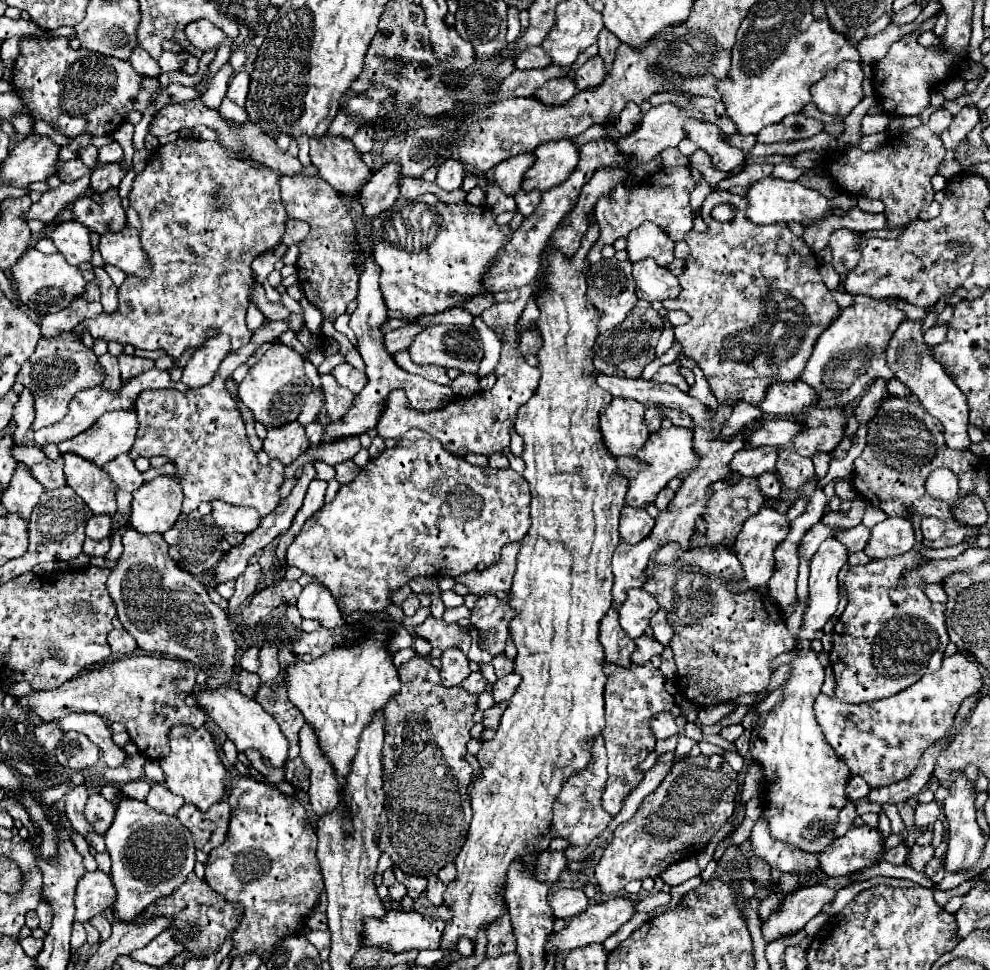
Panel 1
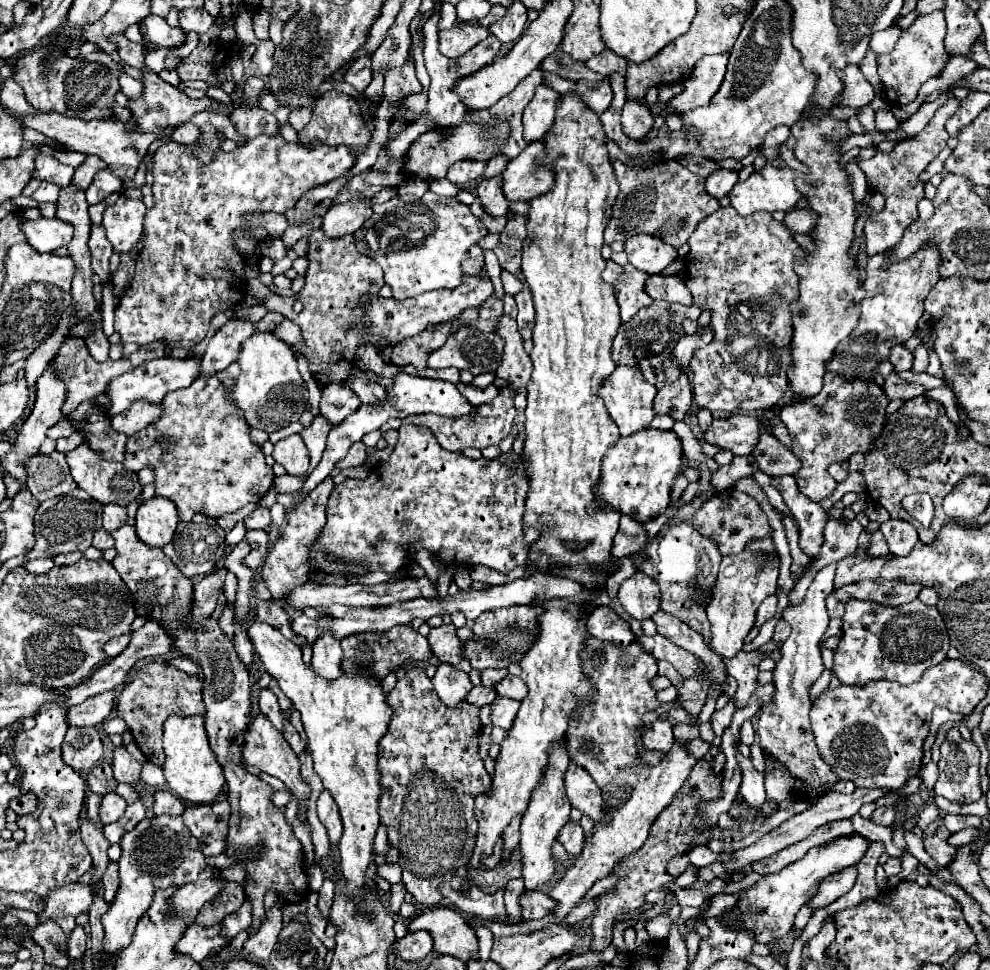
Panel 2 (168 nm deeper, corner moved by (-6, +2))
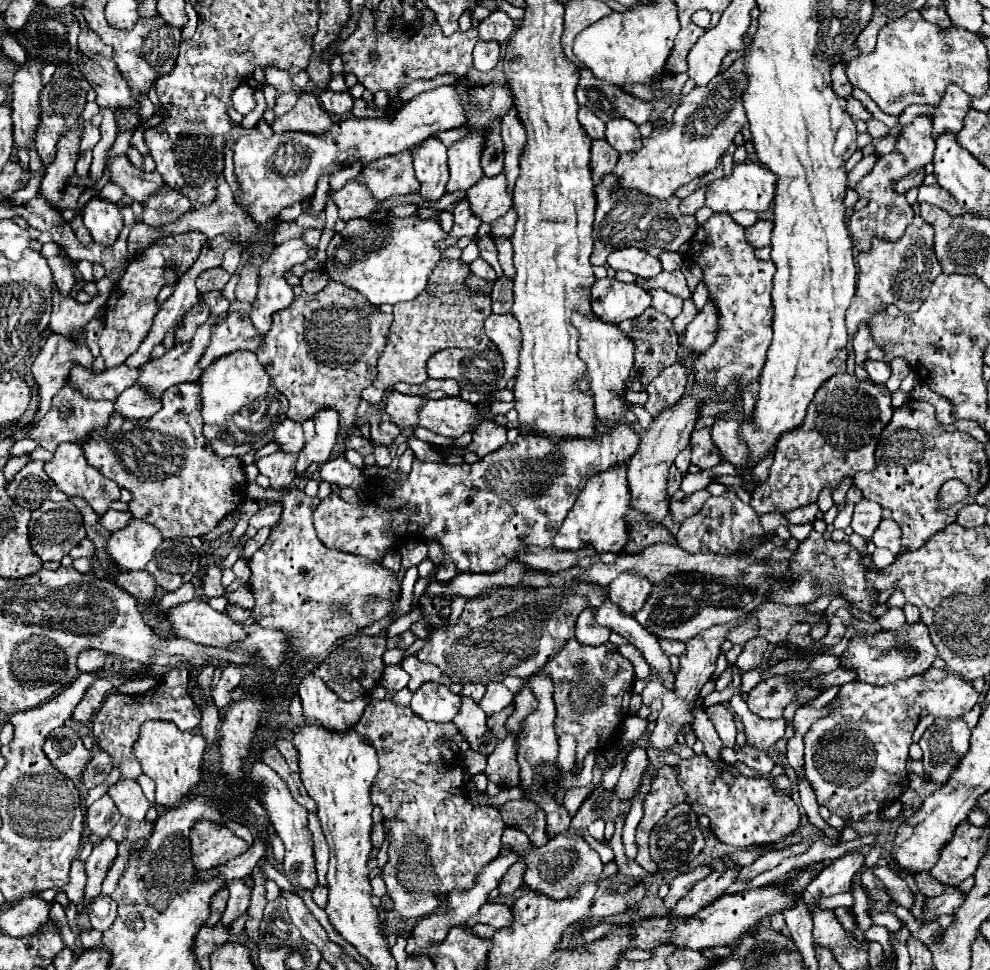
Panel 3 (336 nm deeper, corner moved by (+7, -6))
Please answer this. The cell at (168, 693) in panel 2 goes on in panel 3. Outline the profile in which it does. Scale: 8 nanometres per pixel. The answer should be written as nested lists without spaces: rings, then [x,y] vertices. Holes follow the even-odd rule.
[[[173,668],[169,674],[163,676],[163,680],[157,686],[153,686],[145,694],[135,694],[135,696],[109,694],[105,698],[101,708],[91,718],[89,726],[91,726],[97,748],[109,752],[109,756],[113,758],[113,766],[121,770],[121,778],[135,780],[141,774],[139,760],[135,760],[135,756],[133,756],[133,744],[139,736],[139,728],[143,722],[167,720],[167,722],[175,722],[177,728],[181,728],[181,730],[191,730],[195,726],[199,726],[201,714],[191,698],[189,688],[191,688],[189,670],[187,668]]]

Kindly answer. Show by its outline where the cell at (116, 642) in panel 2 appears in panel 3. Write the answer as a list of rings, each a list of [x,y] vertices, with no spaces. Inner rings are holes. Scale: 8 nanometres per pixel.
[[[83,650],[83,654],[77,656],[77,666],[81,672],[95,672],[103,662],[103,656],[105,652],[99,650]]]

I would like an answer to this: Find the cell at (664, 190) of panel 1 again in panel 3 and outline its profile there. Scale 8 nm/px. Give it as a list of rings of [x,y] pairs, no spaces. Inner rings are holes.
[[[605,176],[605,180],[599,182],[599,188],[595,188],[597,194],[597,214],[595,214],[595,226],[593,226],[593,240],[595,248],[591,254],[593,266],[603,266],[605,258],[619,248],[641,248],[649,252],[651,256],[659,256],[661,252],[677,252],[681,244],[689,242],[693,232],[697,230],[695,216],[683,216],[679,212],[679,198],[671,196],[665,202],[657,202],[651,196],[645,196],[641,192],[609,192],[611,184],[615,184],[615,176]]]

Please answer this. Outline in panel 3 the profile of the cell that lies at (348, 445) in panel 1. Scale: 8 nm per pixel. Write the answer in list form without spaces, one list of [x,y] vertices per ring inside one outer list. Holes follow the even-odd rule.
[[[337,456],[329,462],[325,462],[319,470],[321,480],[335,484],[339,488],[361,488],[361,484],[365,482],[363,472],[355,466],[351,466],[343,456]]]

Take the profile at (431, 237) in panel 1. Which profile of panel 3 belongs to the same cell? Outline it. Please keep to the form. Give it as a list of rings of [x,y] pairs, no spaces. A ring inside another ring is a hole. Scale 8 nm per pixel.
[[[393,216],[391,220],[385,220],[385,222],[373,222],[363,218],[349,220],[345,228],[337,232],[327,246],[325,274],[347,288],[361,292],[373,306],[409,302],[427,290],[427,276],[431,274],[435,264],[441,260],[441,250],[435,248],[435,228],[441,228],[435,220],[417,220],[413,216],[409,218]]]

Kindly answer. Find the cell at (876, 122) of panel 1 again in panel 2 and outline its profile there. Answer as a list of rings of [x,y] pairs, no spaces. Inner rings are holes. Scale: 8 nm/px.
[[[878,110],[876,112],[876,130],[880,132],[890,132],[890,130],[896,130],[898,128],[898,120],[894,118],[892,110]]]

